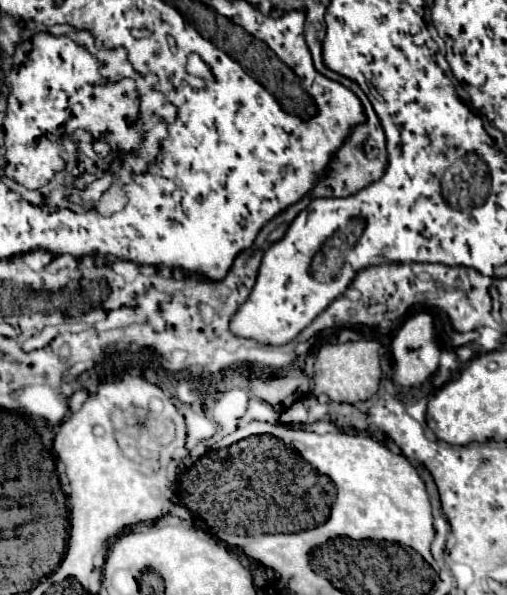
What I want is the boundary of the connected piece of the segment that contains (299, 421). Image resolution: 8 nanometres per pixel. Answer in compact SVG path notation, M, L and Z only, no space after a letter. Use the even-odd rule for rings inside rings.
M299 401L293 403L287 411L281 413L281 423L287 423L287 425L303 425L303 423L307 423L307 415L301 415L301 411L299 411Z

